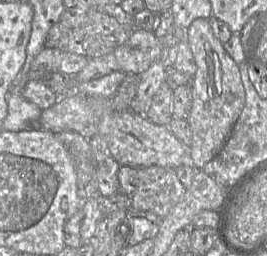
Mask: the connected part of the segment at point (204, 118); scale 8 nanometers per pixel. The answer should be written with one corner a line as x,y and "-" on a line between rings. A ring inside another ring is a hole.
195,19
187,29
187,41
197,70
190,82
192,107
187,118
192,139
189,162
202,169
222,149
245,104
245,90
239,65
229,56
223,43
215,37
208,19

